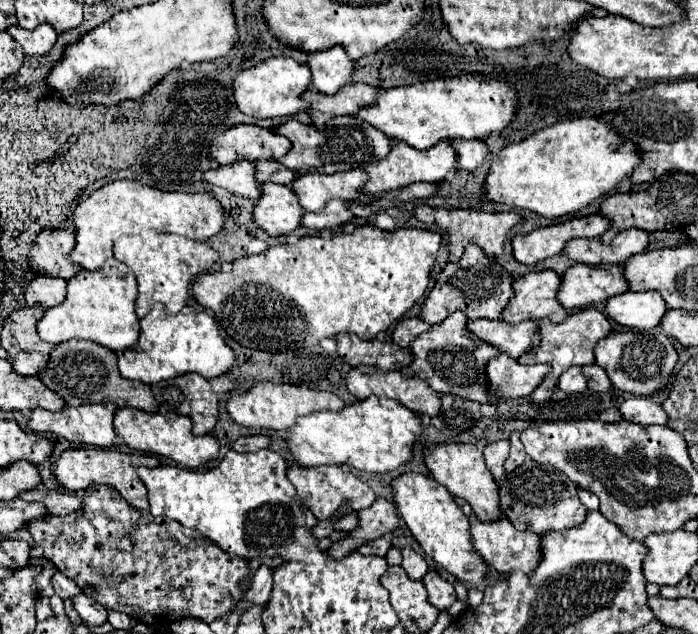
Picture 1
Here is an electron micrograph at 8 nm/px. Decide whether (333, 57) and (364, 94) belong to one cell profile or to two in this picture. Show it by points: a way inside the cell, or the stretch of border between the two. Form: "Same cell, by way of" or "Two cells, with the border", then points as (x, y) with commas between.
Two cells, with the border (311, 87), (313, 89), (316, 89), (318, 92), (321, 92), (322, 94), (332, 95), (333, 93), (336, 93), (342, 86), (349, 84), (350, 80)

